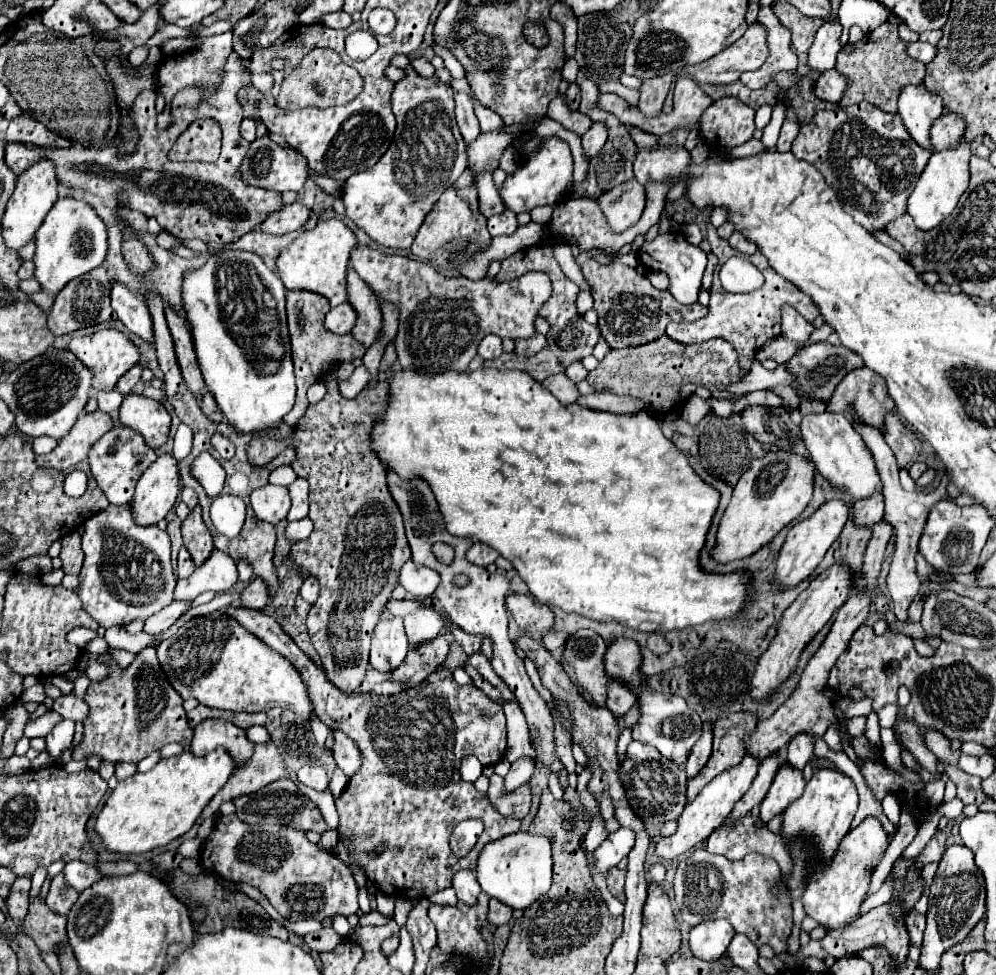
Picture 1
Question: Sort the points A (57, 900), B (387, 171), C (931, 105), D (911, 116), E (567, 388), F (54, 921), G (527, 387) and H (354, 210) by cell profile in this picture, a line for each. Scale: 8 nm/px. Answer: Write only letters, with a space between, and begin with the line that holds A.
A
B H
C D
E
F
G

